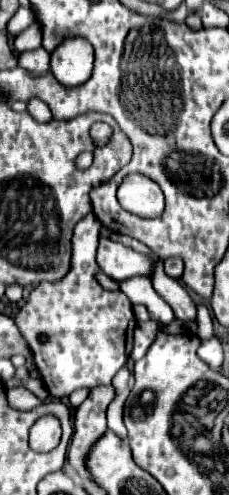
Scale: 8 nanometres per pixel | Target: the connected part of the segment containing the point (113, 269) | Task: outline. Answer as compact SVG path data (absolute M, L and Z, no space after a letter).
M100 237L96 262L98 262L98 268L114 280L124 280L130 276L150 278L154 272L154 258L134 252L132 248L120 242L112 242L105 237Z

